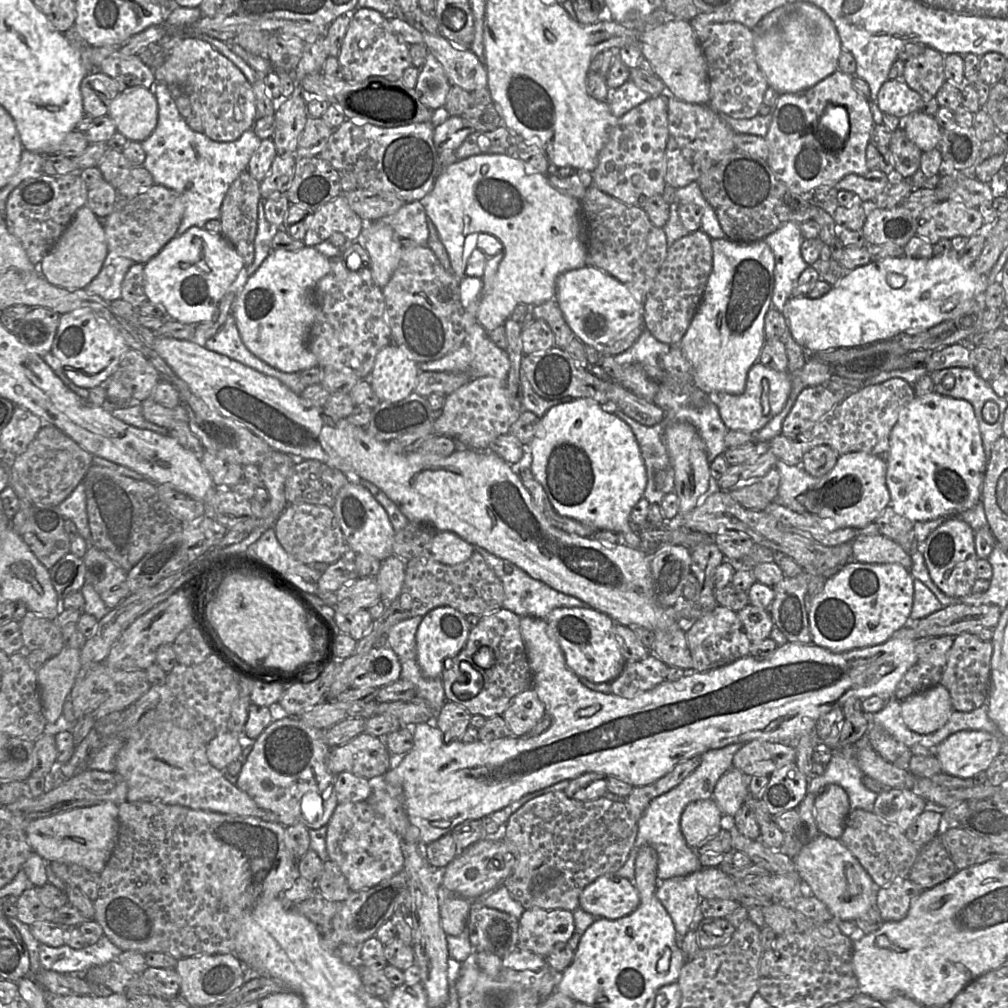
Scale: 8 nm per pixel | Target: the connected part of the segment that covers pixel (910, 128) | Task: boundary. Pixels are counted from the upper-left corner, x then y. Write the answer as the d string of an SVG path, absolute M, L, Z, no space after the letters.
M917 111L899 119L899 128L904 130L908 139L922 152L938 147L941 139L941 128L934 116Z

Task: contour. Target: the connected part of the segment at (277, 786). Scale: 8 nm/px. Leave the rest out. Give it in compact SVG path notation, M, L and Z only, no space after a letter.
M298 716L272 721L253 742L252 751L237 776L236 786L260 808L275 814L284 827L302 824L307 829L315 830L327 826L339 803L334 787L335 775L327 766L331 749L324 740L324 731L307 725Z

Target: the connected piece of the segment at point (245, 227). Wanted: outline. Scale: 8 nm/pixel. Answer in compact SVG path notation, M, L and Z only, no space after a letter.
M248 170L241 172L229 187L221 206L221 234L234 245L245 267L254 260L258 202L261 198L259 184Z

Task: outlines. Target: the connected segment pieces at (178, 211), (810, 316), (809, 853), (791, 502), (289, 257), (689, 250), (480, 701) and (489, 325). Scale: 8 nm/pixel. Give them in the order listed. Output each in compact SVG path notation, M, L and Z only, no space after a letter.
M153 184L132 198L119 197L106 218L99 218L104 227L108 251L145 264L172 238L181 224L185 211L182 197L161 184Z
M951 250L931 258L911 258L903 254L871 261L851 271L828 293L817 299L806 295L791 296L784 307L787 326L795 341L805 350L820 352L840 347L855 347L890 339L898 334L917 334L942 321L956 318L973 306L978 295L989 286L988 275L976 272L973 266L964 266L959 254Z
M819 834L792 859L804 884L827 905L834 917L854 922L856 919L863 919L871 905L875 904L876 892L880 887L875 885L870 875L839 839Z
M861 451L840 455L835 466L822 477L814 477L801 465L788 465L782 460L777 461L775 468L780 474L775 501L794 512L823 521L830 530L864 528L890 505L886 484L887 462L877 455Z
M313 246L298 251L272 250L246 282L234 302L234 317L244 345L268 365L287 373L318 366L317 357L309 348L310 331L317 316L317 283L329 272L330 260Z
M702 229L668 247L667 256L644 301L644 324L655 338L670 345L680 343L701 302L712 268L712 239Z
M504 608L480 617L478 624L470 629L465 646L452 658L453 664L460 665L460 670L465 673L465 680L452 685L453 692L462 699L455 698L455 703L465 707L471 715L482 715L486 719L502 715L516 695L532 687L532 673L520 630L521 618Z
M481 154L457 160L439 174L421 203L445 247L452 273L460 282L465 278L462 254L464 239L469 234L488 233L501 243L502 251L492 256L480 278L482 288L476 320L487 332L503 325L518 303L539 305L553 300L557 277L587 265L586 224L580 200L560 193L548 182L547 176L530 170L517 157Z

